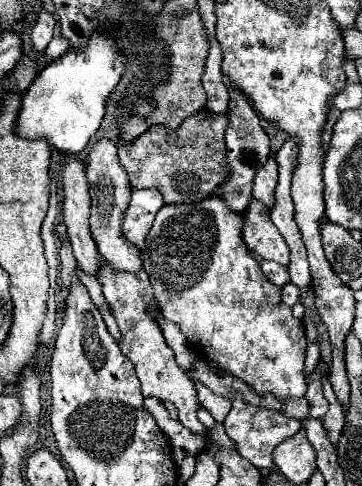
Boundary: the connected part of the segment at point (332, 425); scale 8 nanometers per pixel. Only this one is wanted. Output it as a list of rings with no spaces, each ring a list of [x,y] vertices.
[[[323,375],[321,383],[323,383],[323,395],[329,401],[329,411],[325,413],[325,417],[321,421],[323,421],[323,427],[327,431],[329,441],[337,443],[337,439],[341,435],[341,429],[343,429],[343,423],[345,423],[345,411],[343,411],[341,403],[337,401],[337,395],[331,389],[331,383],[329,383],[327,375]]]

